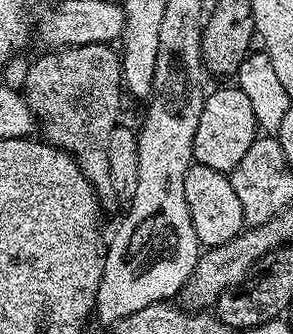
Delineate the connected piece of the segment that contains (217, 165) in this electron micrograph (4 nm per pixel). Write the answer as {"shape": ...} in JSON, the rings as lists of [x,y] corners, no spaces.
{"shape":[[[236,86],[217,88],[210,91],[203,102],[203,110],[199,114],[199,126],[195,129],[193,143],[193,159],[203,166],[211,166],[211,170],[230,173],[239,166],[243,154],[251,150],[251,142],[255,142],[259,135],[255,110],[243,94],[243,90]]]}

